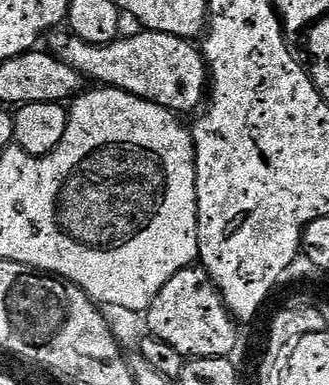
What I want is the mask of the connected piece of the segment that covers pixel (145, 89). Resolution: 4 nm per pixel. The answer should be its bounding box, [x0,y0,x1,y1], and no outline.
[47,31,207,115]

